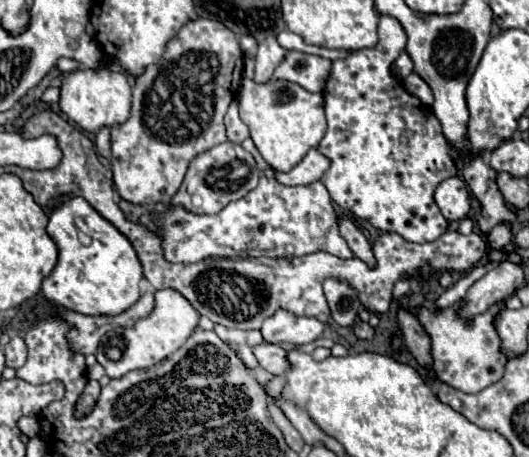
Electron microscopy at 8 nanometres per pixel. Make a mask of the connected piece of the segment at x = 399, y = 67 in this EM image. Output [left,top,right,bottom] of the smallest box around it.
[393,51,413,79]

